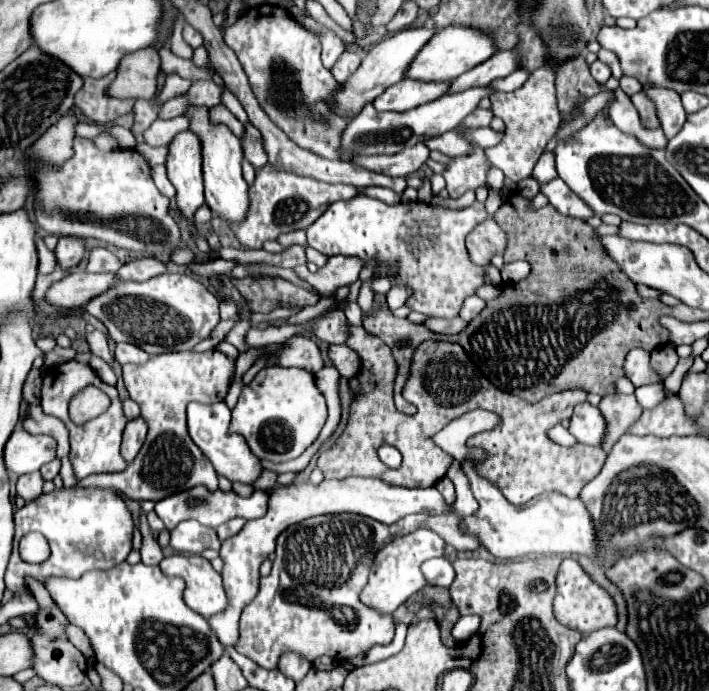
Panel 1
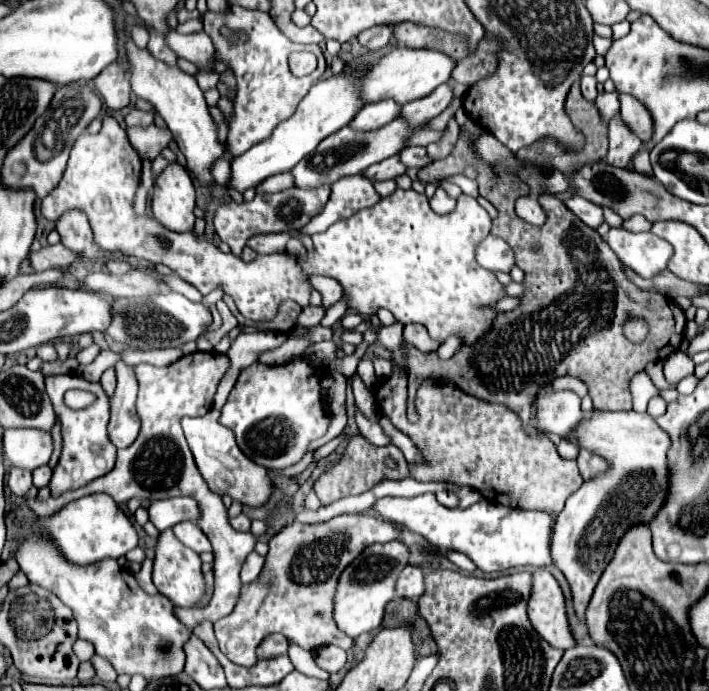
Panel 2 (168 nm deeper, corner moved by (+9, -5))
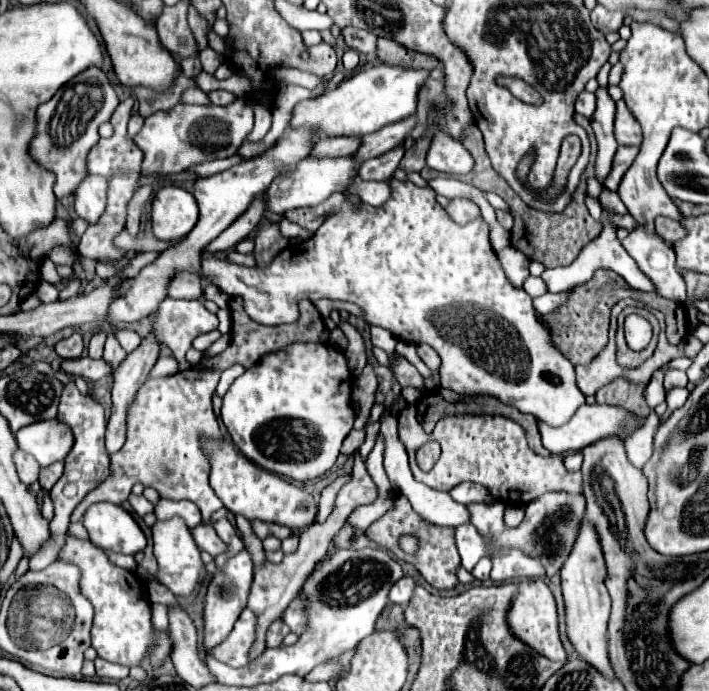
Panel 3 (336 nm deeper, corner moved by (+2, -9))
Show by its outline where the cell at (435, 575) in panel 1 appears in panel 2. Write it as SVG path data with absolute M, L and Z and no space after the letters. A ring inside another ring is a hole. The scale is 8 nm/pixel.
M407 565L397 581L397 597L409 597L409 599L419 599L425 589L425 577L421 567L417 565Z

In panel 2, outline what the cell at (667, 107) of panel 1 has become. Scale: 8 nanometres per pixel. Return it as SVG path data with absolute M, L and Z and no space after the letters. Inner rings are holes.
M621 93L619 95L619 101L621 101L621 117L623 121L643 139L643 143L651 141L653 137L653 121L651 121L651 113L647 113L645 105L627 95L627 93Z

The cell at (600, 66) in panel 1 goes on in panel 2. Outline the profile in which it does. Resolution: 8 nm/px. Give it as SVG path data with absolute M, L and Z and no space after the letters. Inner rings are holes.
M583 75L583 77L581 77L581 93L583 93L585 99L593 101L593 99L597 97L595 85L597 85L597 79L595 79L595 77L589 77L589 75Z

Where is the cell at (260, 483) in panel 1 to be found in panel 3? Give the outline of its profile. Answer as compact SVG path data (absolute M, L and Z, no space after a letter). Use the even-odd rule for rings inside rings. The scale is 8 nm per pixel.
M352 429L350 433L348 433L348 437L344 439L344 445L342 445L342 453L354 453L354 449L358 449L360 445L362 445L362 441L364 441L364 431L356 431L356 429Z

